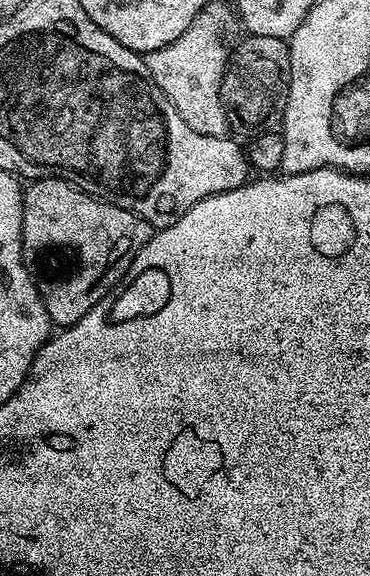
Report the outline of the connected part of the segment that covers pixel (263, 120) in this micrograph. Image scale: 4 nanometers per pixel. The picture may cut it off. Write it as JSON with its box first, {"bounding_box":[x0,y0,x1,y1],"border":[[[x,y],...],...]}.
{"bounding_box":[220,34,290,133],"border":[[[245,34],[240,44],[235,44],[231,52],[228,68],[222,77],[220,96],[229,120],[240,127],[245,127],[248,133],[259,133],[275,128],[284,118],[284,106],[288,100],[288,82],[290,81],[290,53],[288,40],[278,37],[258,37]]]}

